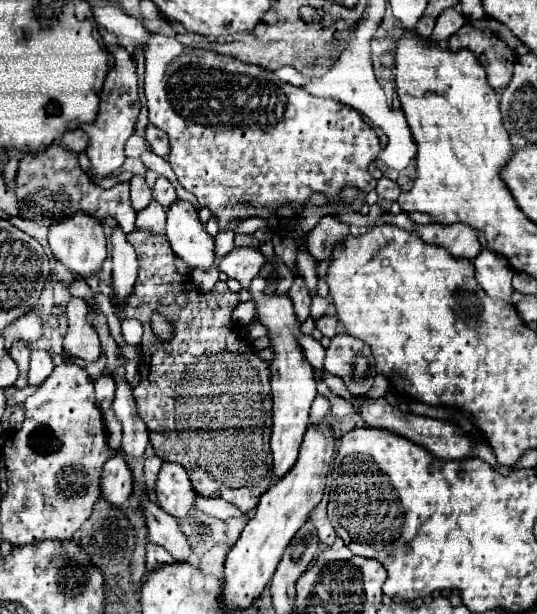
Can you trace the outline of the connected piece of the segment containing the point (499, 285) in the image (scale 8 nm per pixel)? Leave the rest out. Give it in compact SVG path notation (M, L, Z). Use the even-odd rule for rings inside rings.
M482 250L478 254L478 258L474 260L474 268L476 268L476 282L484 288L484 292L490 298L500 298L500 300L508 302L510 306L516 306L512 302L514 270L506 262L506 258L502 258L500 254L496 254L492 250Z

